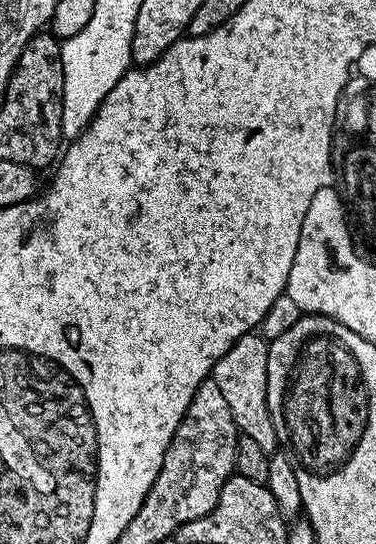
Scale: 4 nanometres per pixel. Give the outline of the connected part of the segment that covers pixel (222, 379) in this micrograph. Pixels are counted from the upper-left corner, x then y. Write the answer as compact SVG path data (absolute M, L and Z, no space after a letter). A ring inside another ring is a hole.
M259 333L243 335L238 341L234 341L231 349L214 365L210 377L218 385L222 397L226 397L226 405L230 405L230 413L236 422L237 432L253 439L258 449L272 453L277 450L278 440L266 401L268 344L269 340Z

